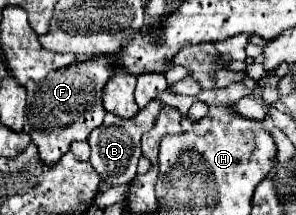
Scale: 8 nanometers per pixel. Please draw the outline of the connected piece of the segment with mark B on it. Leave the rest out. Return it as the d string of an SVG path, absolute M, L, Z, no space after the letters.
M153 99L143 107L133 119L119 119L115 115L105 115L105 121L101 127L91 131L91 165L97 171L97 175L109 185L127 185L137 175L137 161L141 157L141 135L151 129L155 123L155 117L159 115L163 103Z

